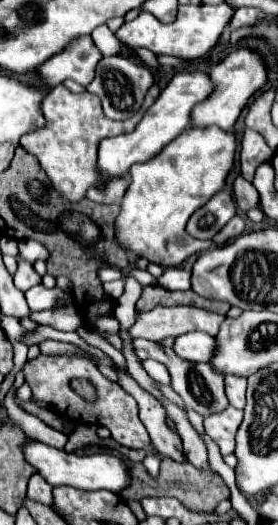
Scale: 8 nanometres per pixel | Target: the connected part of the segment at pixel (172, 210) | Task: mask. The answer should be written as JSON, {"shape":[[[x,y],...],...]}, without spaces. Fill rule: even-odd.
{"shape":[[[216,126],[188,128],[148,162],[134,164],[130,168],[130,186],[126,188],[120,214],[114,222],[118,244],[130,250],[130,254],[164,268],[180,266],[192,254],[212,248],[212,242],[188,236],[186,222],[212,194],[224,188],[226,176],[234,164],[234,152],[234,134]]]}

